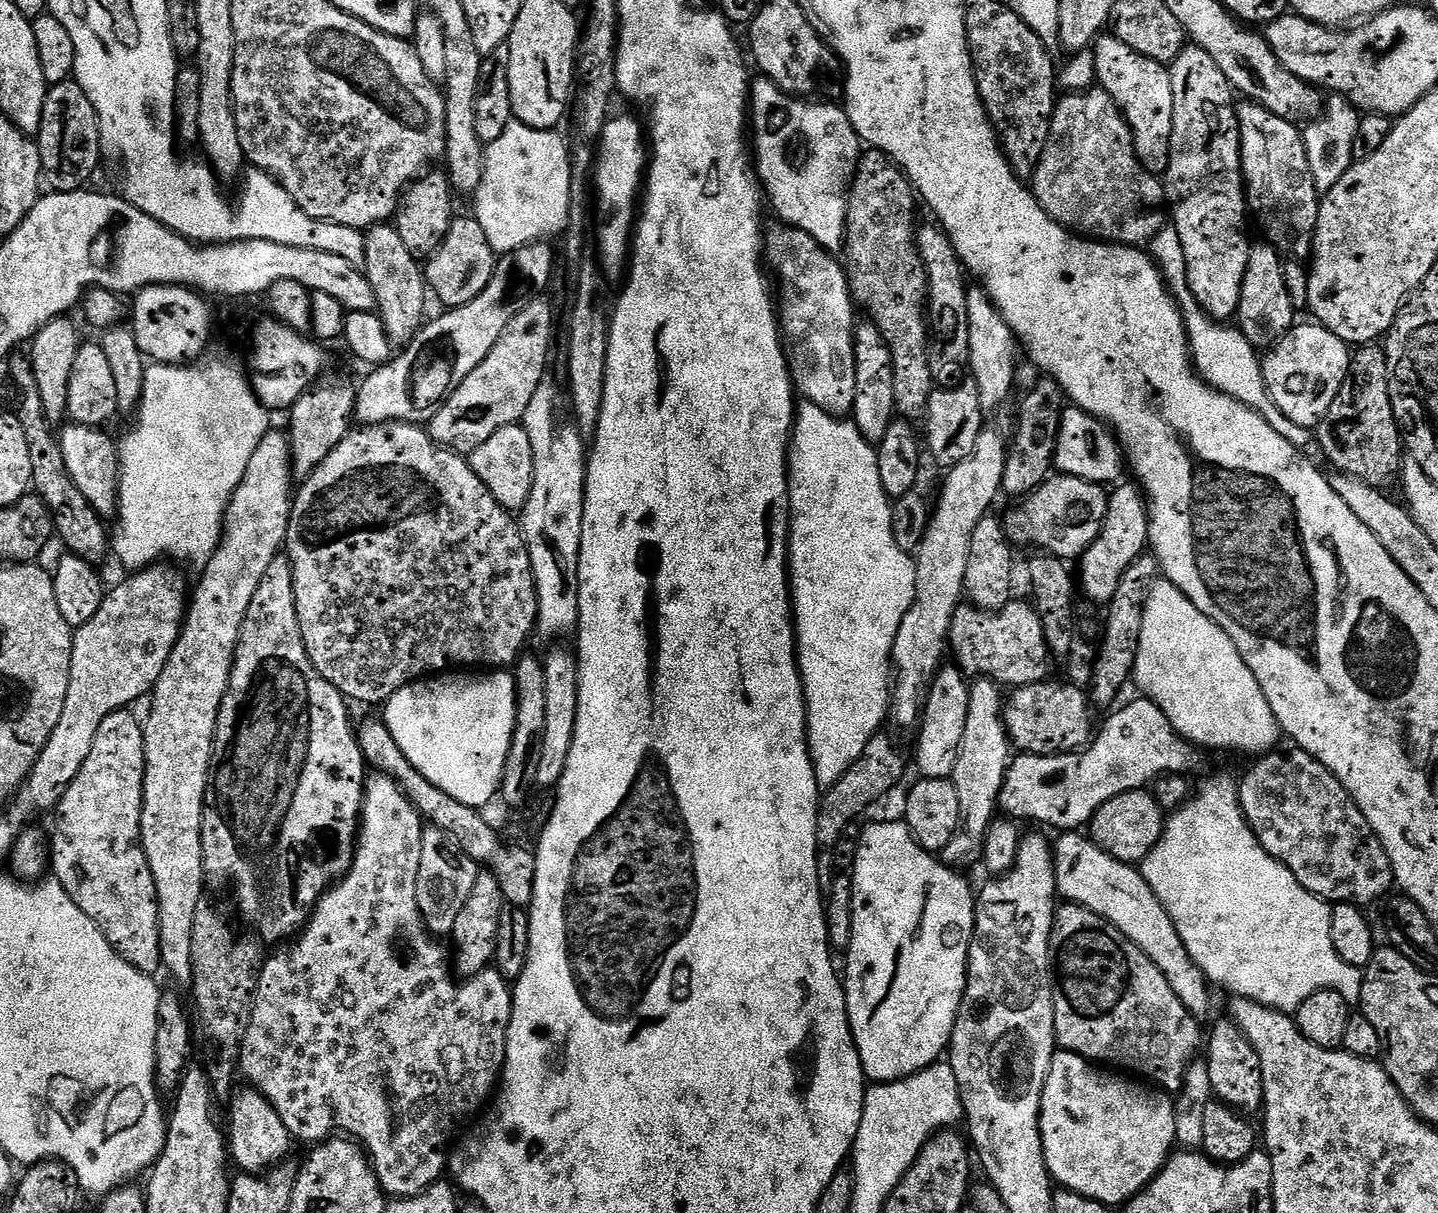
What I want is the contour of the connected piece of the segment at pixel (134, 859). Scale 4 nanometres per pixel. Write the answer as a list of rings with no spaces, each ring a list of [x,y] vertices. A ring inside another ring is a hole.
[[[121,710],[110,714],[102,726],[98,726],[98,734],[94,737],[94,746],[90,746],[90,755],[86,762],[82,762],[82,770],[78,770],[78,778],[70,782],[66,794],[60,799],[59,804],[54,809],[56,816],[56,829],[50,832],[50,868],[54,873],[54,879],[70,894],[70,898],[90,918],[97,926],[98,930],[110,942],[122,959],[130,962],[140,972],[156,974],[161,971],[160,962],[160,927],[158,926],[158,902],[156,901],[156,887],[154,886],[154,874],[150,874],[150,862],[144,853],[144,846],[140,842],[140,827],[142,826],[142,810],[144,809],[144,771],[146,770],[146,742],[144,741],[144,726],[138,719],[131,716],[131,711]]]

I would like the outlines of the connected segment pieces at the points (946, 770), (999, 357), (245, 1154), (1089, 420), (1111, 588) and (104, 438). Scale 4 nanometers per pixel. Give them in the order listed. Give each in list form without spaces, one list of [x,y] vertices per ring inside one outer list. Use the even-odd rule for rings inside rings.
[[[955,666],[941,667],[928,691],[924,714],[920,717],[914,768],[926,780],[946,780],[958,762],[962,736],[966,734],[966,716],[970,714],[970,680]]]
[[[969,287],[968,317],[970,318],[970,354],[967,367],[972,368],[971,383],[976,385],[980,401],[984,405],[1004,404],[1012,392],[1012,383],[1016,380],[1018,341],[983,287]]]
[[[251,1086],[237,1091],[231,1097],[232,1113],[226,1120],[228,1147],[231,1159],[240,1167],[239,1171],[244,1174],[263,1174],[289,1159],[288,1151],[294,1145],[294,1137],[286,1130],[286,1122],[278,1110]]]
[[[1068,406],[1064,409],[1058,430],[1054,468],[1062,476],[1073,476],[1086,482],[1112,486],[1126,472],[1126,453],[1116,439],[1116,433],[1103,420],[1078,407]]]
[[[1120,482],[1111,489],[1108,498],[1106,518],[1102,522],[1102,530],[1098,538],[1084,551],[1078,561],[1078,588],[1088,600],[1107,606],[1111,604],[1118,584],[1134,561],[1145,555],[1149,547],[1148,539],[1148,501],[1139,483],[1124,484]]]
[[[68,422],[59,429],[58,435],[62,446],[62,462],[66,462],[66,470],[70,470],[74,486],[82,490],[86,502],[94,506],[98,515],[111,518],[117,515],[120,502],[120,450],[117,441],[112,441],[104,432],[103,427]]]

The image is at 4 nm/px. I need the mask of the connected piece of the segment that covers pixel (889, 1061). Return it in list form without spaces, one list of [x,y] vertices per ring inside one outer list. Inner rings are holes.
[[[884,820],[881,824],[872,824],[864,833],[859,833],[856,845],[856,862],[850,869],[852,878],[852,901],[854,902],[854,926],[852,941],[846,949],[848,965],[842,968],[844,997],[848,1007],[848,1021],[854,1042],[858,1046],[858,1058],[862,1062],[865,1077],[872,1084],[889,1084],[895,1080],[906,1078],[910,1074],[918,1074],[923,1068],[929,1068],[945,1055],[948,1044],[952,1041],[952,1031],[956,1025],[956,1015],[964,997],[964,987],[968,981],[968,951],[972,945],[972,932],[976,928],[976,902],[974,888],[963,880],[957,869],[944,863],[933,853],[926,851],[913,838],[907,824],[896,820]]]

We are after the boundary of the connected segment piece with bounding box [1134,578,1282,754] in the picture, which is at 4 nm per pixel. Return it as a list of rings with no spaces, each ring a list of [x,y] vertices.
[[[1157,579],[1156,585],[1148,595],[1148,605],[1144,611],[1142,642],[1136,659],[1134,684],[1141,688],[1147,699],[1153,700],[1166,714],[1179,736],[1190,744],[1204,748],[1221,748],[1224,752],[1256,752],[1267,754],[1277,747],[1282,740],[1280,724],[1258,686],[1258,678],[1246,666],[1238,646],[1226,635],[1217,624],[1194,602],[1190,602],[1170,581]]]

